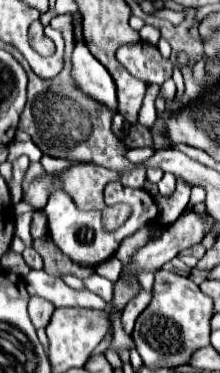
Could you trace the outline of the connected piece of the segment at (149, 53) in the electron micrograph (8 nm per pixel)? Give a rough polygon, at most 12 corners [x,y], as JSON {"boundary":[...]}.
{"boundary":[[146,41],[122,45],[116,59],[146,85],[172,77],[172,61]]}

